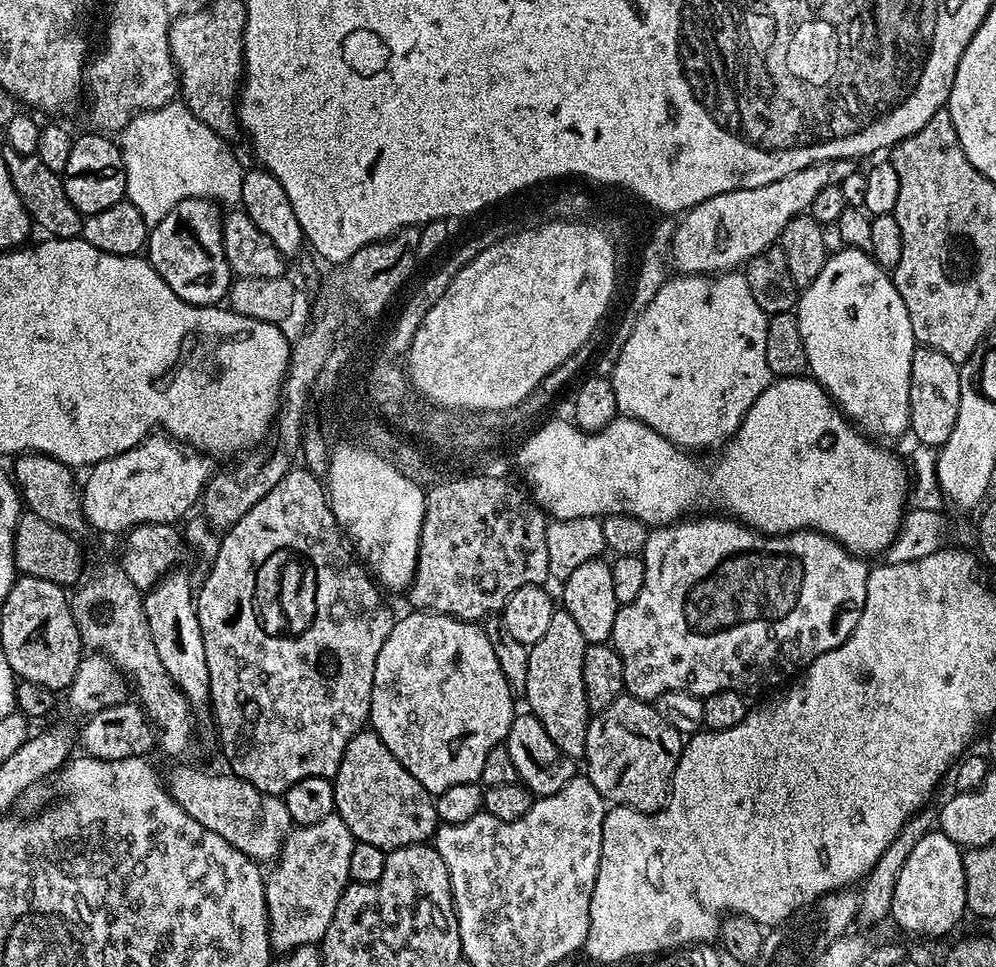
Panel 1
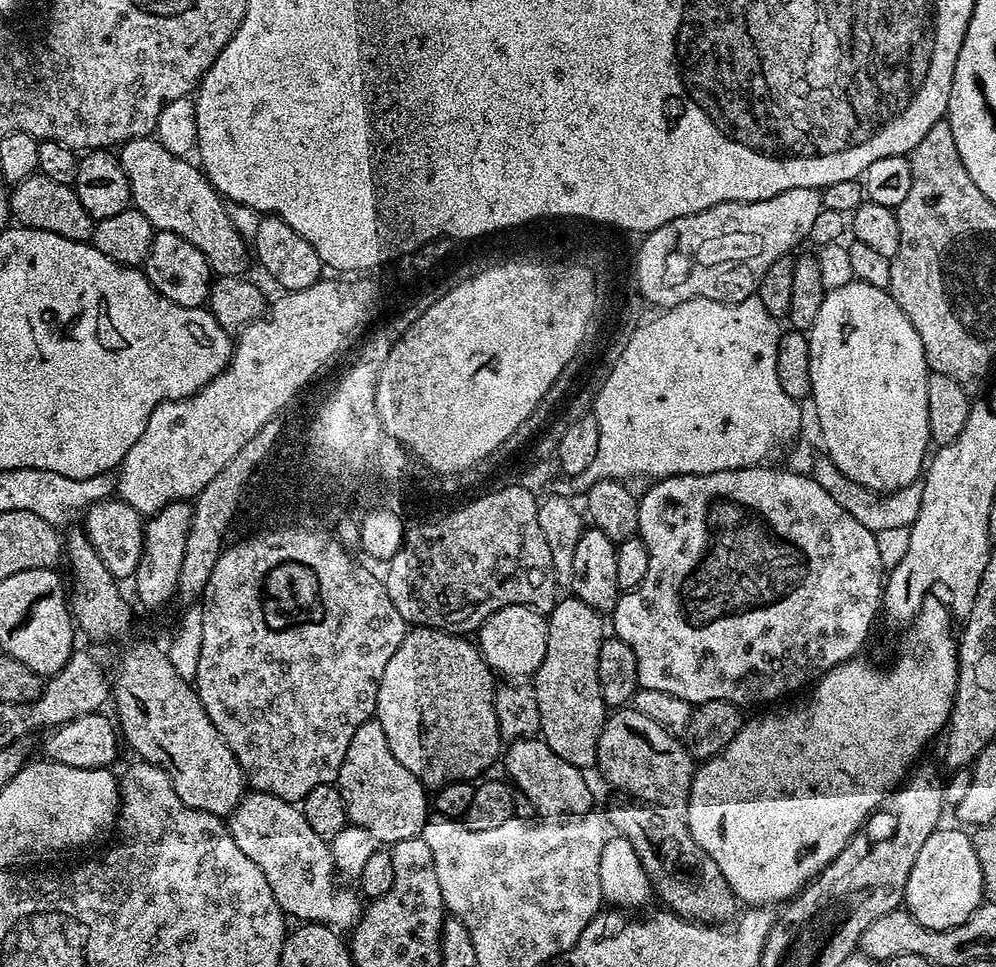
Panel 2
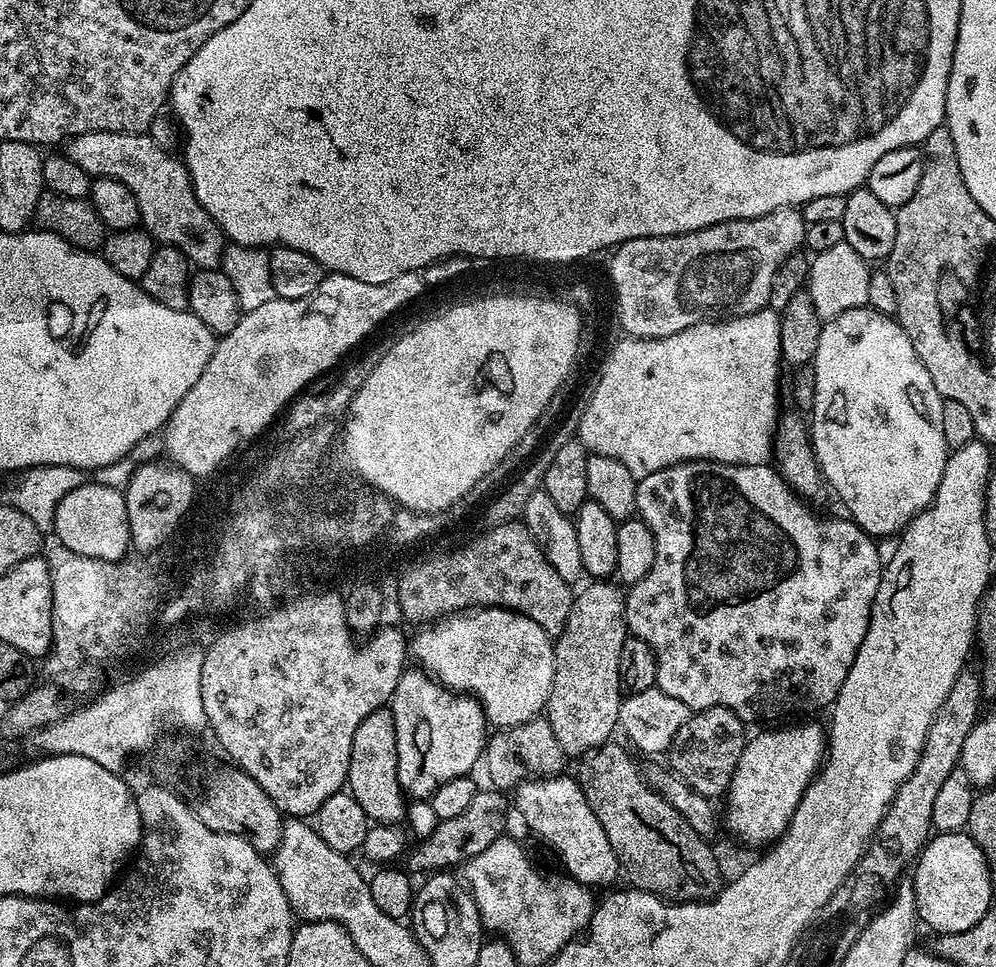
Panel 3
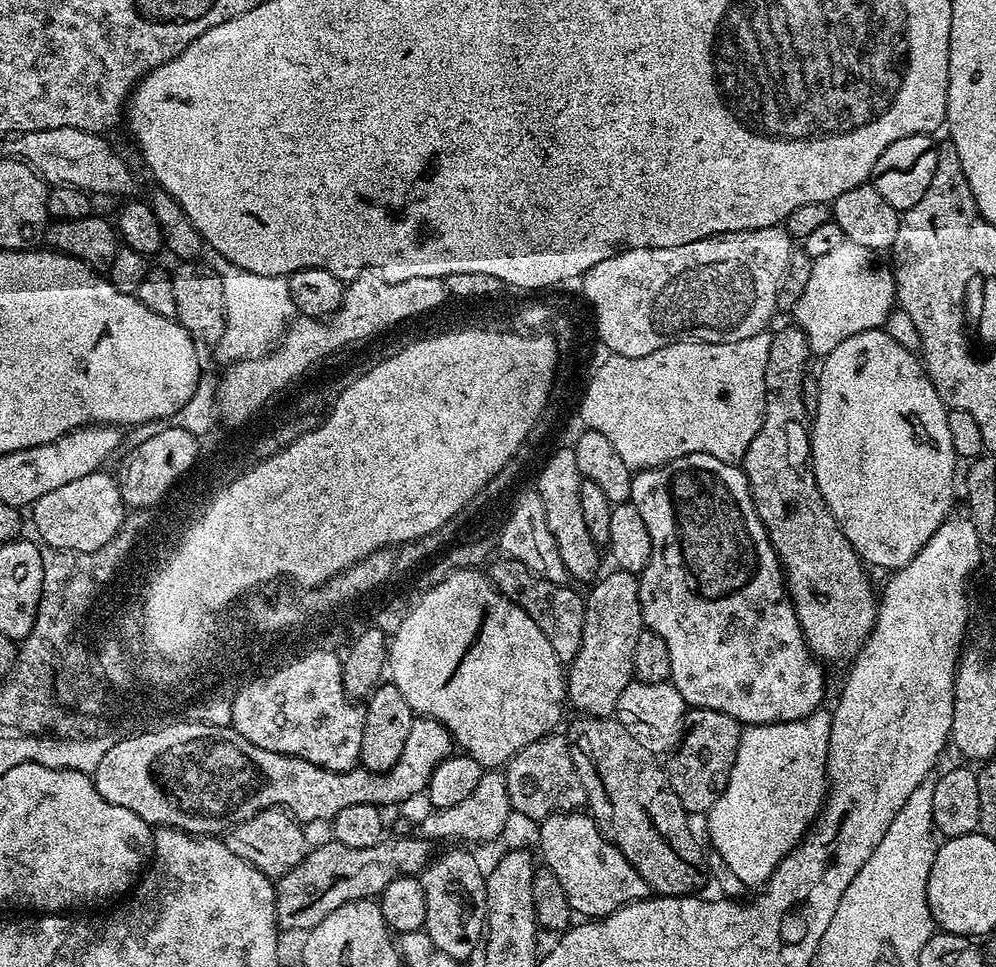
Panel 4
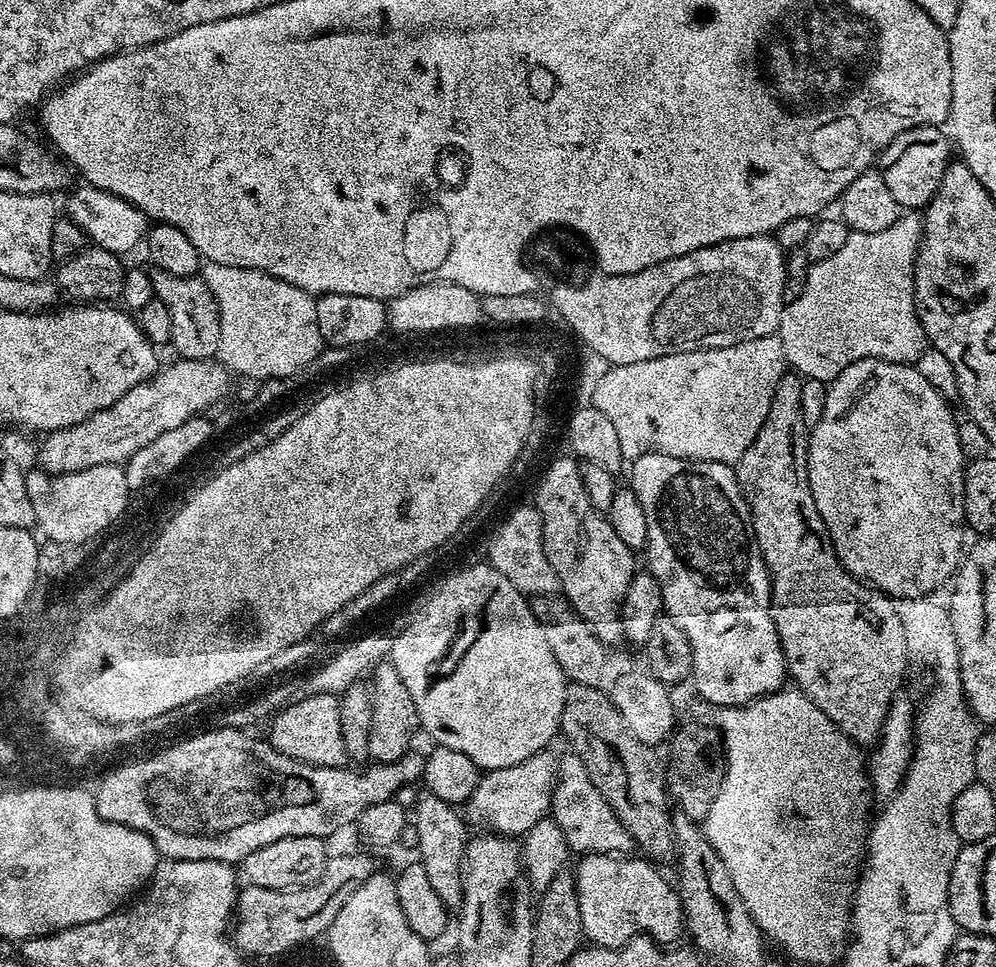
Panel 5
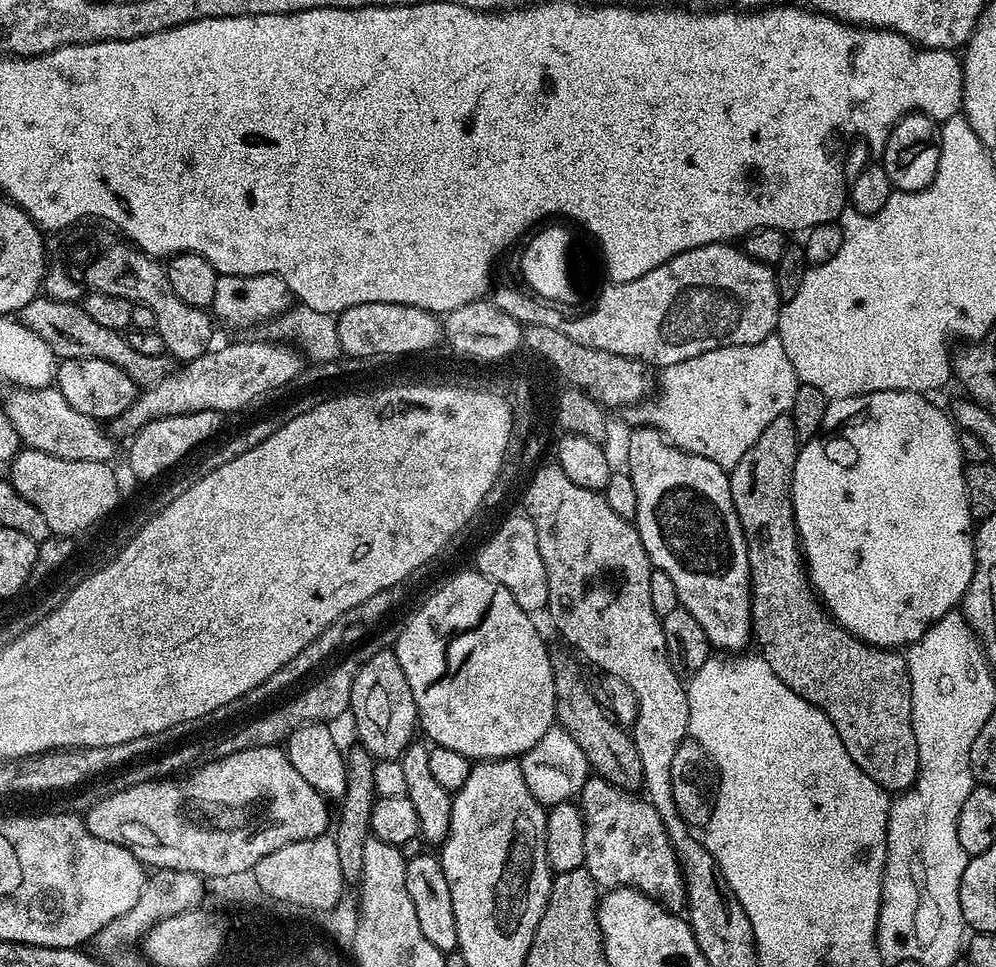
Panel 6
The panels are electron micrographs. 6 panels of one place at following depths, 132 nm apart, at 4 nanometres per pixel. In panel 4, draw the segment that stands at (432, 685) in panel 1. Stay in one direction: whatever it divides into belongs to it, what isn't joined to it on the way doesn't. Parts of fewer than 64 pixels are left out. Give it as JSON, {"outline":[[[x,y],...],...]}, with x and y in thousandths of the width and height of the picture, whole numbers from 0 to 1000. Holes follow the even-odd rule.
{"outline":[[[433,743],[415,744],[412,763],[408,763],[404,771],[404,784],[400,784],[400,788],[396,788],[396,792],[387,798],[362,797],[362,802],[357,807],[356,826],[363,831],[401,834],[404,829],[408,829],[408,825],[426,819],[432,809],[432,800],[436,800],[442,789],[449,782],[455,781],[455,778],[454,759],[445,749]]]}

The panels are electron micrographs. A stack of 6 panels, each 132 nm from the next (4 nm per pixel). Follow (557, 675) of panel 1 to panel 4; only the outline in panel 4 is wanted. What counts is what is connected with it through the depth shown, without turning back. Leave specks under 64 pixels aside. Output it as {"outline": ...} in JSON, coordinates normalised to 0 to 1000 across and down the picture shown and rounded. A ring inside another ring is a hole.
{"outline":[[[607,590],[601,597],[603,600],[599,599],[588,612],[584,668],[580,668],[580,676],[568,691],[569,727],[587,740],[617,737],[620,718],[637,702],[637,668],[641,665],[641,656],[648,651],[640,593],[613,590]]]}

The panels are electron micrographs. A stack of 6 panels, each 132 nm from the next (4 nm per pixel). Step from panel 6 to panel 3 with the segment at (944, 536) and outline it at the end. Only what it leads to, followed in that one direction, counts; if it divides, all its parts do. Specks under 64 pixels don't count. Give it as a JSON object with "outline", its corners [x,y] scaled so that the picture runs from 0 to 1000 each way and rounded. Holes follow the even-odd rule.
{"outline":[[[868,316],[849,321],[838,327],[836,331],[830,332],[823,341],[817,380],[819,383],[819,406],[817,407],[817,420],[813,423],[813,450],[819,477],[823,479],[823,491],[827,493],[830,504],[836,505],[840,515],[847,520],[847,525],[851,528],[848,531],[871,554],[885,556],[884,554],[898,553],[897,555],[899,555],[901,552],[907,551],[920,531],[927,529],[936,520],[938,511],[942,507],[942,498],[946,498],[946,486],[954,471],[952,458],[946,449],[948,411],[942,407],[938,395],[934,395],[934,387],[930,387],[930,378],[926,378],[910,341],[906,341],[903,331],[891,323],[884,323],[881,319]]]}

